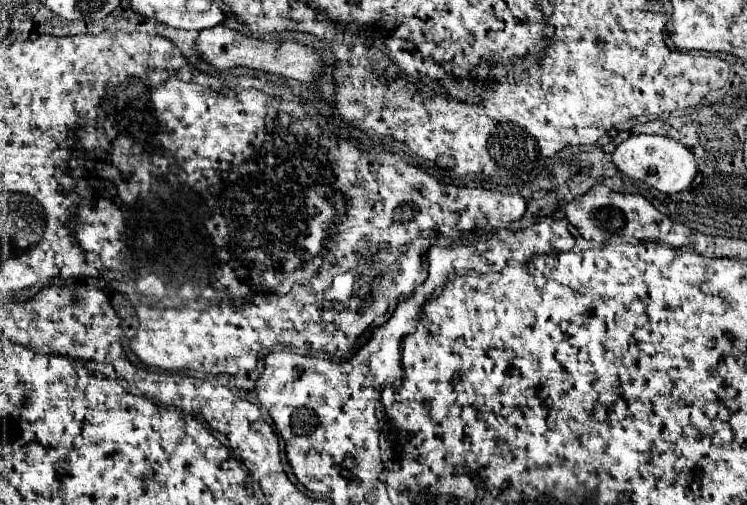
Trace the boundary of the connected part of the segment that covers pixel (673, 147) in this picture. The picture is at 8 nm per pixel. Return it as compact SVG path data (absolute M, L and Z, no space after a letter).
M636 134L636 136L630 136L628 140L624 140L614 150L612 162L622 174L626 174L634 180L642 180L648 186L654 186L662 194L676 194L676 192L686 190L698 170L694 154L684 144L680 144L668 136L648 136L648 134Z

